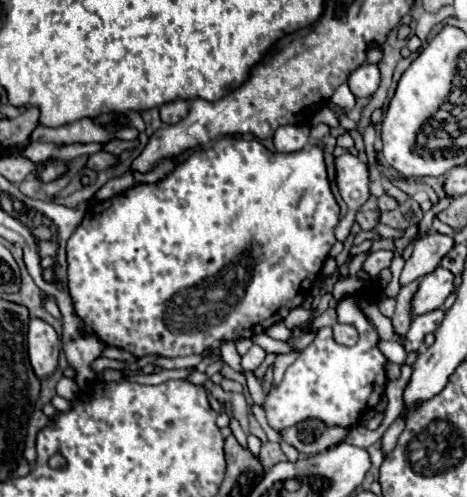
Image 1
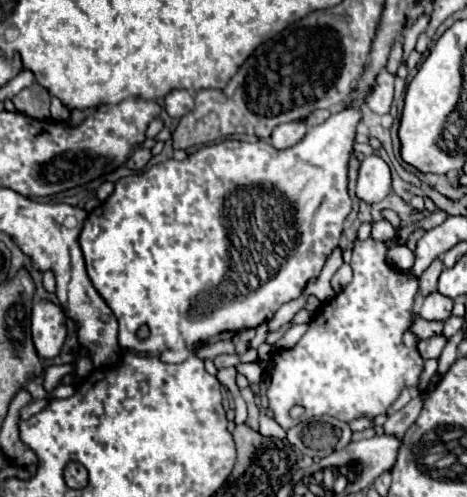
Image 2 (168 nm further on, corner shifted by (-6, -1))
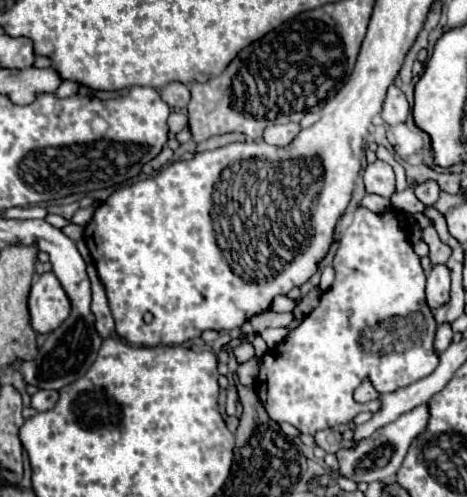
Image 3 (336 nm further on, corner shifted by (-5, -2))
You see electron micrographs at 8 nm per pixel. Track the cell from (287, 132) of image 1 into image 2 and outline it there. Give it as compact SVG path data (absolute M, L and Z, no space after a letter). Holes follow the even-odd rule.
M300 120L300 122L288 122L288 124L280 124L274 128L272 134L272 146L278 150L284 148L292 148L296 146L308 132L308 126Z

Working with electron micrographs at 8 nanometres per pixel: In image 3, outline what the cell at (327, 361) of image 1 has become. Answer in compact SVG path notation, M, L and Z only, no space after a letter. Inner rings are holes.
M359 205L359 207L355 209L355 213L353 213L353 221L351 221L351 225L349 225L349 227L343 231L343 235L341 235L341 239L339 239L339 247L337 247L337 253L335 253L335 257L333 257L333 269L335 269L335 281L333 281L333 285L331 285L331 287L329 287L329 289L327 289L327 291L321 295L321 299L319 299L319 305L317 305L317 307L315 307L315 309L313 309L313 311L311 311L311 313L309 313L309 315L307 315L307 317L305 317L305 319L303 319L303 321L301 321L301 323L299 323L295 329L291 329L291 331L289 331L289 335L283 339L283 343L281 343L281 345L277 345L275 349L271 349L271 351L267 351L267 353L263 355L263 359L261 359L261 371L259 371L259 375L257 375L257 383L255 383L257 395L259 395L259 399L263 401L265 409L269 411L269 417L271 417L271 419L275 419L277 423L283 423L283 421L285 421L285 423L291 423L291 425L295 425L295 427L297 427L301 433L311 433L311 435L313 435L313 433L317 433L317 431L321 431L321 429L325 429L325 427L337 427L337 425L345 425L345 423L349 423L349 421L351 421L351 419L353 419L357 413L361 413L361 411L371 411L371 413L373 413L373 411L377 411L377 407L381 407L381 401L379 401L379 399L375 399L375 401L367 401L367 403L357 403L357 401L353 399L353 391L359 387L359 383L361 383L365 377L369 377L369 379L373 381L373 387L375 387L375 391L377 391L379 395L385 395L385 393L389 393L389 391L395 391L395 389L407 387L407 385L411 385L411 383L415 383L415 381L419 381L419 379L423 379L423 377L431 375L431 373L433 373L433 369L439 365L439 351L437 351L437 349L433 349L433 343L435 343L435 331L437 331L437 323L435 323L435 319L433 319L433 311L429 309L429 305L427 305L427 301L425 301L425 273L423 273L423 269L421 269L421 263L419 263L419 257L417 257L417 253L415 253L415 251L413 251L413 247L411 247L411 241L407 241L407 231L405 231L405 227L401 225L401 213L399 213L399 211L395 211L395 209L387 209L387 211L383 211L383 213L373 213L373 211L369 211L369 209L365 209L365 207L361 207L361 205ZM409 311L421 311L421 315L425 315L425 339L421 339L421 343L417 343L417 347L405 347L405 351L397 351L397 355L365 355L365 351L367 351L367 353L383 353L383 349L397 349L397 347L399 347L397 343L401 341L401 335L403 335L403 331L405 331L405 329L403 329L403 325L407 325L407 329L411 329L411 335L413 335L413 333L419 333L419 325L423 325L423 319L421 319L421 315L409 315ZM389 315L407 315L407 319L403 319L403 317L397 317L397 319L393 319L393 321L397 321L397 327L395 327L395 323L389 323L391 331L395 329L395 341L373 341L373 339L371 339L371 341L369 341L369 339L361 341L361 337L363 337L363 329L365 329L365 327L369 327L369 323L373 323L373 321L375 321L375 323L379 323L381 319L389 319ZM409 319L411 319L411 321L409 321ZM357 335L361 335L361 337L359 337L359 345L361 345L365 351L361 351L361 347L357 347Z

